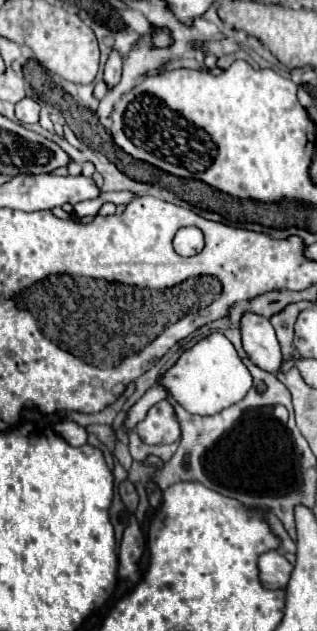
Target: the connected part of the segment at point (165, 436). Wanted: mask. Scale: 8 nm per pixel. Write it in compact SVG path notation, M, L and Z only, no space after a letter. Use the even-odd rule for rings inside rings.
M167 400L157 402L149 408L143 422L137 424L137 434L145 444L171 444L179 440L179 420Z

